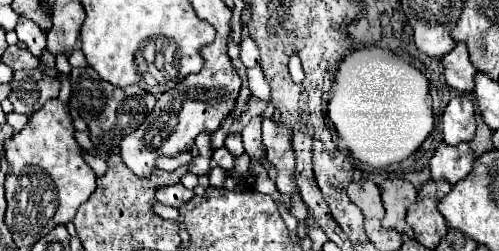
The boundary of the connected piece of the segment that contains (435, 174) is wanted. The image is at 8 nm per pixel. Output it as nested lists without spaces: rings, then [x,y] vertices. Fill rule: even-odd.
[[[442,142],[430,158],[432,180],[446,180],[450,184],[456,184],[472,172],[472,164],[474,154],[468,144],[448,146]]]

